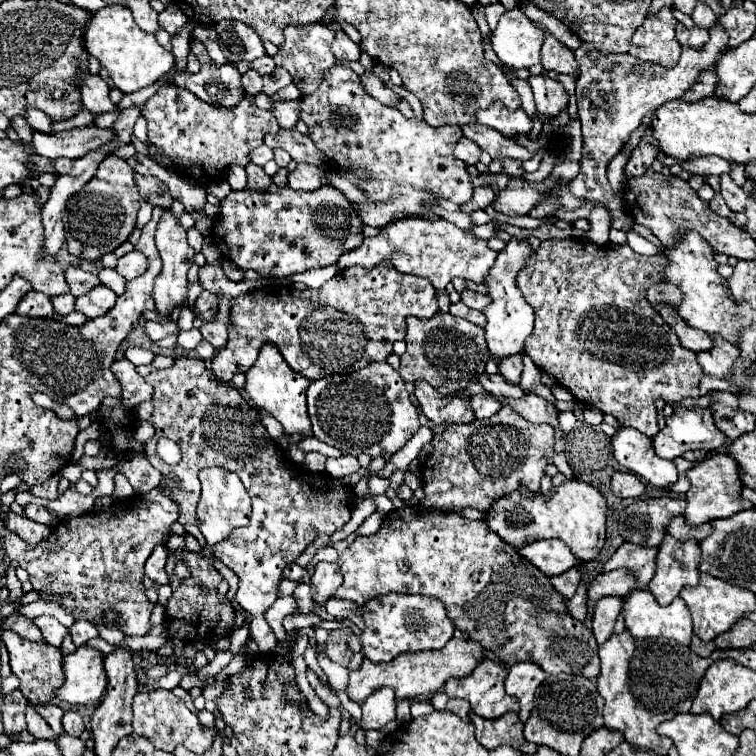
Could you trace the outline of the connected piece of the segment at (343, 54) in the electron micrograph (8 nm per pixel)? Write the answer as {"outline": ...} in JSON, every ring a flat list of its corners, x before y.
{"outline":[[337,32,335,34,335,42,331,42,331,52,335,54,335,58,349,60,349,62,359,60,359,56,361,56,359,46,355,42,351,42,345,32]]}

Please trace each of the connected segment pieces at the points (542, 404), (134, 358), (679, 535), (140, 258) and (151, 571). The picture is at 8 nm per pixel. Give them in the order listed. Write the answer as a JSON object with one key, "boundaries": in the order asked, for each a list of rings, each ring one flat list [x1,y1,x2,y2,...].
{"boundaries":[[[529,394,521,400,496,397,502,405,508,404,523,418,527,418,527,422,535,422,535,424,551,424,555,430,559,428,559,420,557,420,557,408,553,408,551,402,535,396,535,394]],[[129,346,127,352,123,354,129,362,133,362,135,366,141,366,141,364,151,364,155,354,151,350,145,350,145,348,135,348,135,346]],[[675,516,667,524,667,534,673,536,679,542,685,540,703,540,711,534,711,524,699,524,699,526,689,526,683,522,683,516]],[[133,250,133,252,125,254,123,258,119,258,115,270,117,270,123,278,133,280,133,278,141,276,141,274,147,270,147,258,145,258,139,250]],[[159,544,151,556,147,558,145,562,145,576,149,576,151,580,155,580,157,584,169,584,169,576,165,572,165,562,167,562,167,546,165,544]]]}

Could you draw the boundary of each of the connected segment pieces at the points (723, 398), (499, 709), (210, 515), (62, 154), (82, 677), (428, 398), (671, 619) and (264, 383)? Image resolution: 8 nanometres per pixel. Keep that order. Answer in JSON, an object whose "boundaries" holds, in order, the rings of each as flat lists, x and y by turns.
{"boundaries":[[[711,392,711,406,709,406,715,418,715,426,727,434,727,444,735,442,739,434,747,434,755,426,755,416,747,414,739,408,737,396,731,392]],[[483,660,469,676,447,680,445,692,449,698,465,698,471,704,471,710,483,718,499,718,505,712,519,712,517,698,505,692,505,686,503,686,505,678,507,678,507,668,503,664,497,664,493,660]],[[203,468,199,472,199,480,201,480,201,500,197,504,197,524,207,540,203,554,213,554,211,552,213,544,227,538,233,528,249,524,251,502,249,502,249,494,247,494,243,482,233,472,227,472,223,468]],[[83,126,73,128,67,132,57,134,33,134,33,150,49,160,57,158,81,158,87,152,99,148,101,144,107,144,113,140,111,130,101,130,95,126]],[[79,646,73,654,63,658,65,684,57,690,57,700,83,706,97,704,107,688,107,674,103,670,103,654,91,646]],[[415,382,415,398,421,404,421,412,435,422,441,424,469,424,475,420,471,414,471,406,467,406,469,394,457,394,457,396,443,396,437,390,433,390,427,382]],[[635,588,625,604,623,604,623,618,625,618,625,628,631,632,633,638,669,638,677,640,679,644,689,644,693,636,693,622,691,622,691,612,687,604,681,598,675,598,669,606,659,606,655,596,649,590,639,590]],[[263,344,263,348,259,348,259,358,245,374,245,390,253,400,253,404,275,416,283,424,285,432,291,436,293,434,311,436,311,422,307,416,307,402,305,402,305,392,309,384,311,380,293,372,287,366,285,358,281,356,275,344]]]}

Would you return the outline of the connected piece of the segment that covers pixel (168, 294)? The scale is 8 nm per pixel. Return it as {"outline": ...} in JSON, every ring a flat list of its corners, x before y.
{"outline":[[167,208,163,218,157,224,157,250,161,254,163,260,163,268,161,274,155,278,155,286,153,286,153,298,155,298,155,312,159,316,171,316,173,310,177,310,179,306,185,304,187,300,187,272,193,264,193,256,195,250,191,250,191,246,187,244,187,230,179,224,179,220,171,214,171,210]]}

